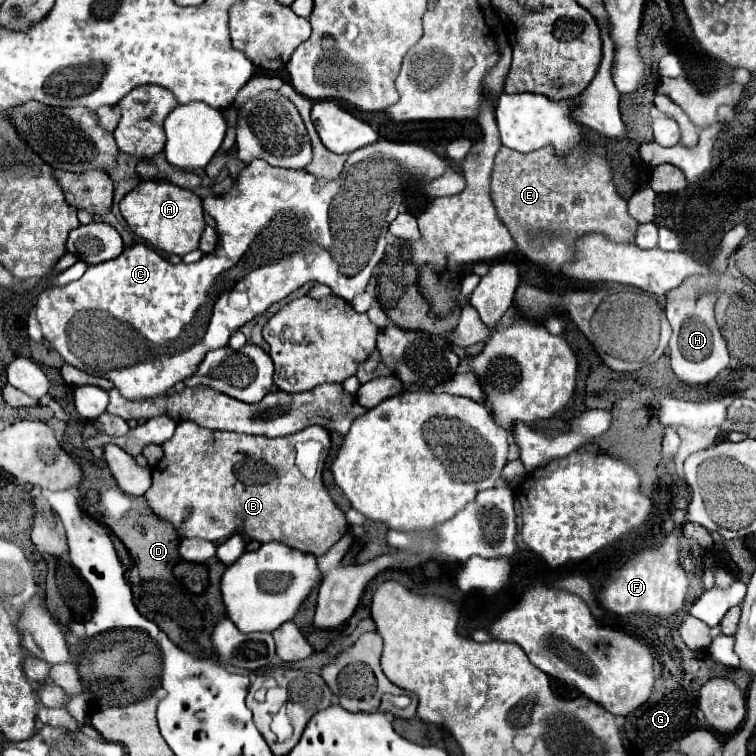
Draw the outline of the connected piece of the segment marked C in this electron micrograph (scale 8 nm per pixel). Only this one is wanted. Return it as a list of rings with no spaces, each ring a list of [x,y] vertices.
[[[263,159],[251,161],[223,195],[203,199],[203,209],[217,221],[219,240],[213,253],[203,255],[197,263],[173,265],[157,251],[137,243],[111,261],[89,265],[81,279],[63,287],[49,287],[37,297],[37,321],[43,337],[65,363],[89,375],[109,379],[125,399],[149,399],[163,395],[175,383],[191,377],[211,349],[225,347],[231,333],[307,281],[325,283],[335,295],[351,301],[361,293],[361,287],[367,287],[383,255],[381,251],[373,251],[373,259],[365,263],[365,271],[353,275],[353,279],[341,275],[329,263],[329,255],[317,247],[317,239],[321,239],[317,235],[317,215],[321,215],[321,207],[317,207],[317,183],[321,179],[305,169],[279,169]]]

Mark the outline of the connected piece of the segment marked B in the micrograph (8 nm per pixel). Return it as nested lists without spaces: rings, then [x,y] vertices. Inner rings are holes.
[[[181,421],[177,423],[175,435],[161,445],[165,455],[153,467],[153,487],[145,493],[145,499],[157,517],[169,521],[187,539],[205,539],[215,543],[229,539],[231,535],[241,535],[243,539],[255,539],[259,543],[281,541],[293,549],[321,557],[347,533],[349,523],[345,513],[329,497],[321,475],[315,475],[315,479],[309,481],[295,465],[295,443],[309,439],[321,441],[325,449],[331,447],[329,433],[327,429],[321,429],[321,425],[311,425],[287,437],[269,439],[201,429],[193,421]]]

